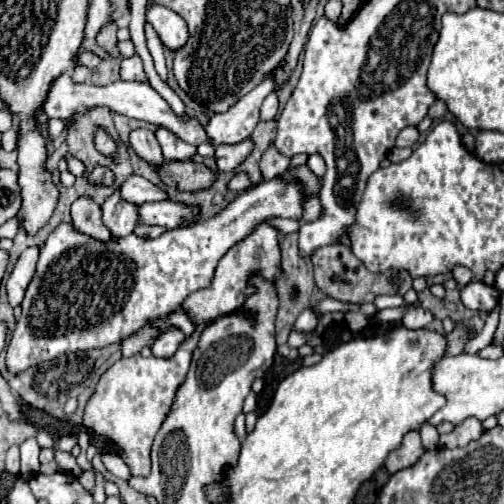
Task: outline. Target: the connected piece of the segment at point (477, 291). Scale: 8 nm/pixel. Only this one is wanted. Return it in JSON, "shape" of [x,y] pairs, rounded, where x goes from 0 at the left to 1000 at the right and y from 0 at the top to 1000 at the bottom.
{"shape":[[[935,560],[915,575],[915,595],[927,611],[942,619],[974,619],[990,599],[994,579],[958,563],[958,560]]]}

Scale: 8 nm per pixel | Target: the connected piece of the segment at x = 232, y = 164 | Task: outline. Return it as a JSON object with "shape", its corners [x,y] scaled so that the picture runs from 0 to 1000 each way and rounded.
{"shape":[[[482,278],[478,286],[462,286],[462,290],[438,286],[438,290],[427,298],[431,337],[435,337],[435,341],[458,341],[458,337],[466,337],[466,333],[486,317],[486,310],[494,310],[498,294],[502,294],[498,278]]]}

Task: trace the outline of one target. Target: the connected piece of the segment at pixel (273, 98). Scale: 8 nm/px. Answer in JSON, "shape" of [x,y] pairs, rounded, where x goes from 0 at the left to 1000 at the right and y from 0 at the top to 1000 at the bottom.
{"shape":[[[538,183],[538,187],[526,194],[522,210],[518,210],[518,238],[522,238],[522,242],[534,242],[534,238],[546,230],[546,222],[550,222],[550,187]]]}

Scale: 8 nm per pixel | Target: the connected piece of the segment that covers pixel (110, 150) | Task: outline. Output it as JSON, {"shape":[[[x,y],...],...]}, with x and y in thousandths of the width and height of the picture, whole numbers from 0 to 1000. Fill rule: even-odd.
{"shape":[[[196,258],[196,262],[188,266],[188,290],[192,290],[196,302],[204,302],[204,306],[212,306],[212,310],[224,310],[224,306],[228,306],[228,286],[224,286],[224,278],[208,266],[208,258]]]}

